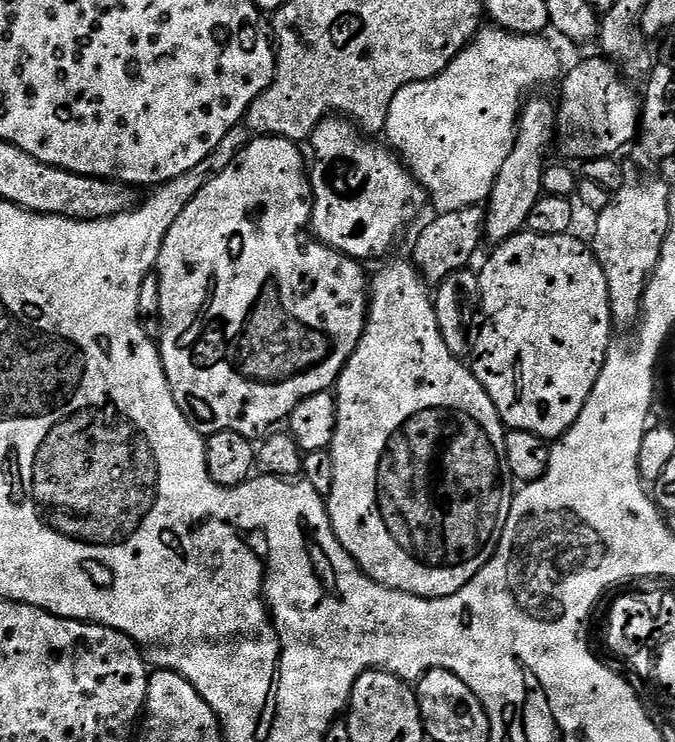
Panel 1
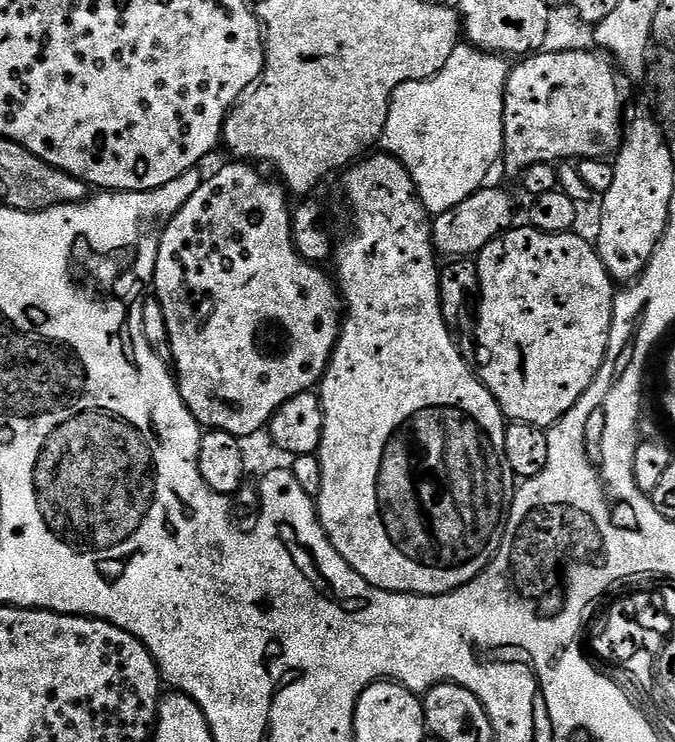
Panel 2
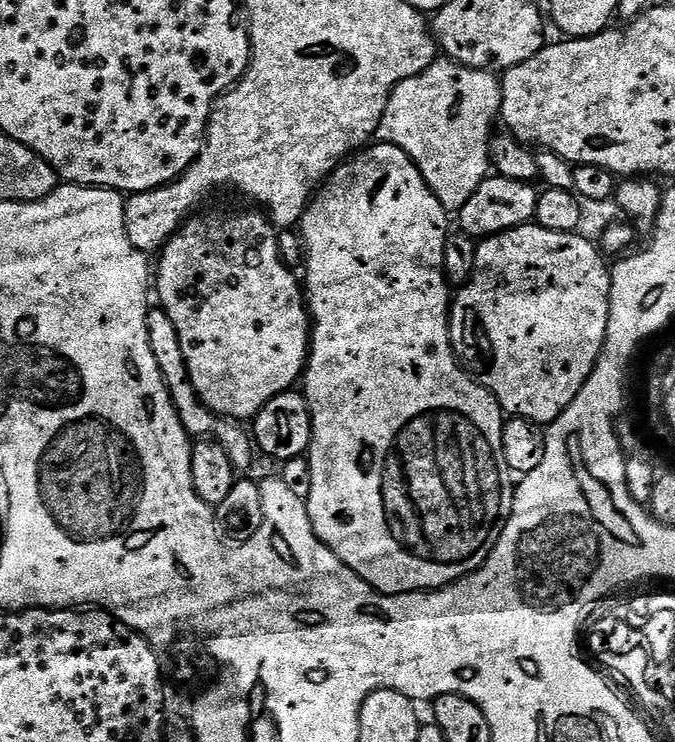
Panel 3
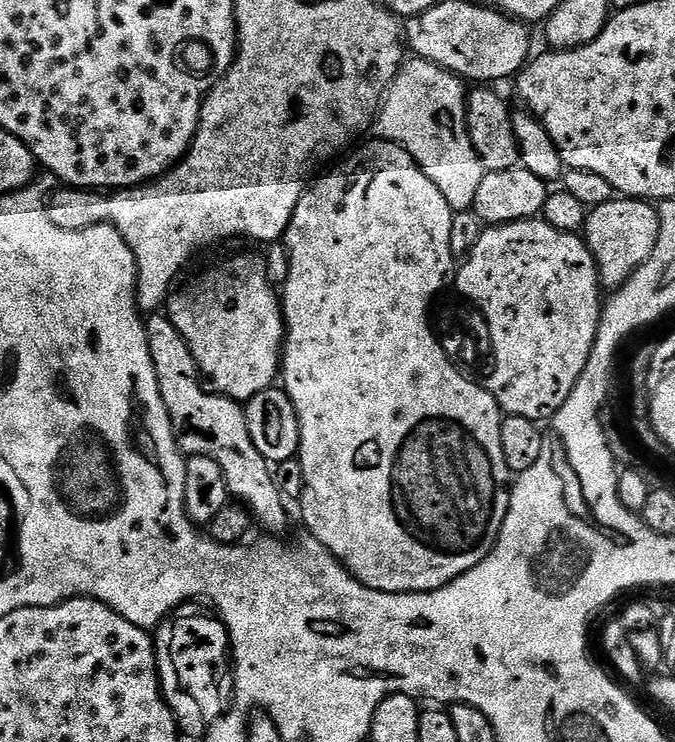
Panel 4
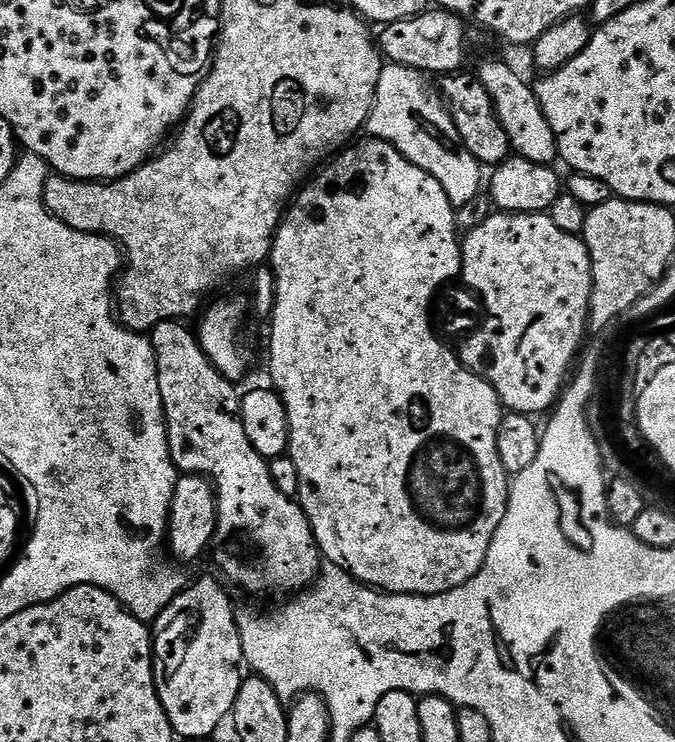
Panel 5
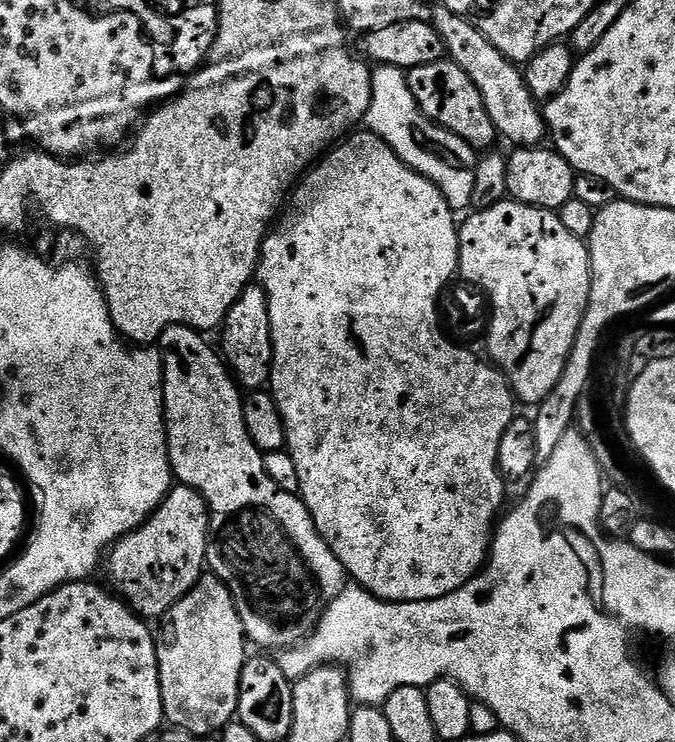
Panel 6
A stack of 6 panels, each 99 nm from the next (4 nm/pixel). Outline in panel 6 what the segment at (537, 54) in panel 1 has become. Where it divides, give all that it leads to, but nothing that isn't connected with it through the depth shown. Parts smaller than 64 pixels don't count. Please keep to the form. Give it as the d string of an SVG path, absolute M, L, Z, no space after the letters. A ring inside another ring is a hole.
M380 66L372 74L372 97L366 117L367 131L382 138L398 154L398 158L418 174L432 180L453 210L468 208L474 194L474 170L477 153L462 138L438 126L418 106L410 94L408 78L403 68Z

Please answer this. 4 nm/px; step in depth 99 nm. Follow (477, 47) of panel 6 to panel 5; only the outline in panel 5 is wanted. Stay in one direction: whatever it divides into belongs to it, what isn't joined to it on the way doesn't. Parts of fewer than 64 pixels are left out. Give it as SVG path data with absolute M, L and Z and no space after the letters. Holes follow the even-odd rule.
M504 60L482 61L478 75L482 86L486 86L486 94L490 94L494 102L498 120L510 138L513 153L526 158L526 162L555 165L560 160L558 142L554 138L554 130L550 130L550 122L546 122L546 114L538 102L535 87L527 84Z

